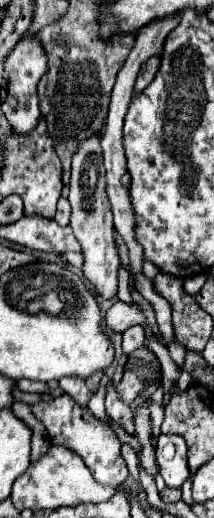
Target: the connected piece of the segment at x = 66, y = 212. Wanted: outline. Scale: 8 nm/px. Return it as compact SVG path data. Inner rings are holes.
M60 197L58 199L58 211L56 211L56 217L54 217L54 221L58 223L58 225L68 225L68 219L71 216L71 206L66 199L66 197Z

